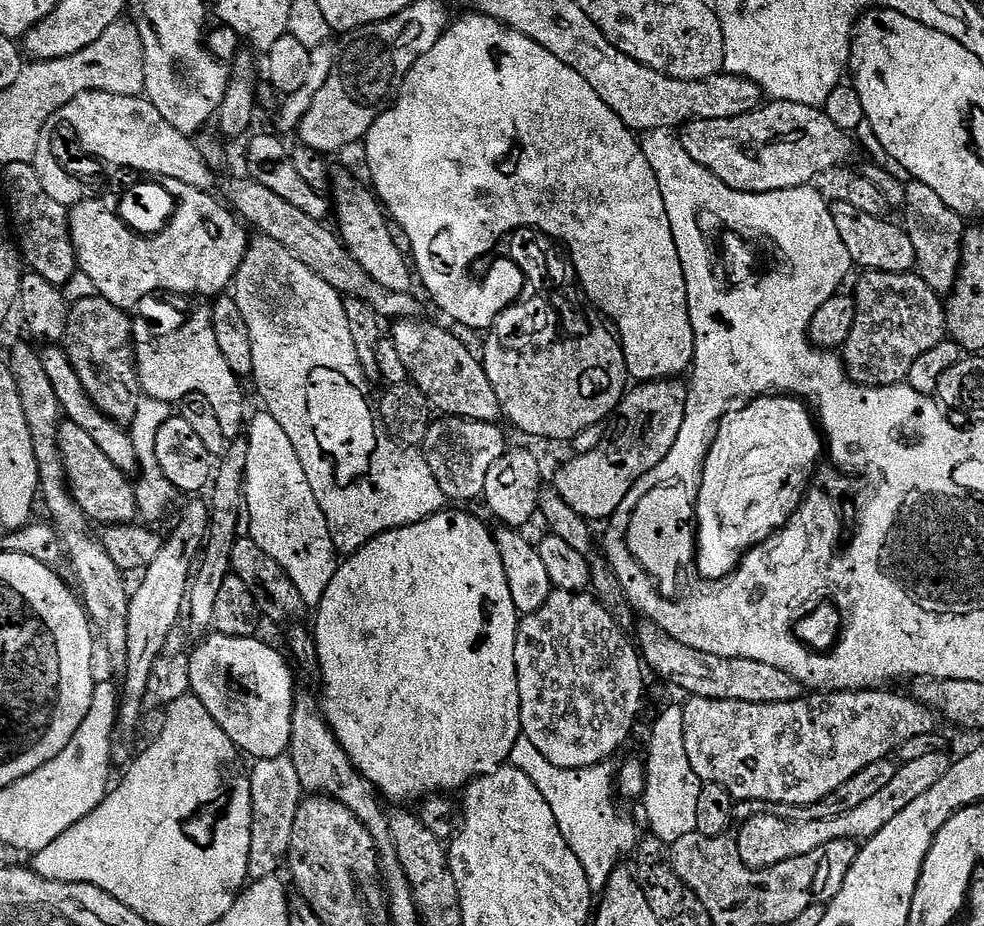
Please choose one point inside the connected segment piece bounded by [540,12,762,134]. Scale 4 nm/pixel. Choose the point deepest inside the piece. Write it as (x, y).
(646, 100)

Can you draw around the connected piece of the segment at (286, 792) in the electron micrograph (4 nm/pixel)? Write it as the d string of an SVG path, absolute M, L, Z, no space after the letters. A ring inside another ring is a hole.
M289 754L257 761L250 775L253 826L248 875L253 881L258 881L277 875L291 853L297 812L304 796L304 783L299 778L296 764Z

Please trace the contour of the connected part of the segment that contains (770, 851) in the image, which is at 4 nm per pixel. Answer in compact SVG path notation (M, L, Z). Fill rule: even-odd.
M924 752L916 756L881 792L861 802L857 808L836 816L833 820L808 820L805 824L784 819L779 814L755 815L743 821L744 829L738 832L741 854L752 869L779 869L791 860L811 857L834 840L849 838L871 838L876 836L887 823L908 804L927 792L952 769L953 761L944 752Z

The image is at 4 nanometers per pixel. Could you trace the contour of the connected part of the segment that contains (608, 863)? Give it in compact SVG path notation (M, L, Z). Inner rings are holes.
M527 734L521 735L511 754L511 763L521 768L539 786L541 794L554 810L560 832L582 862L593 889L607 889L608 879L617 875L622 854L630 849L632 833L638 829L635 823L623 820L616 809L616 800L612 797L614 776L604 776L604 772L614 772L613 765L605 762L592 768L560 769L537 746L532 748L533 745Z

